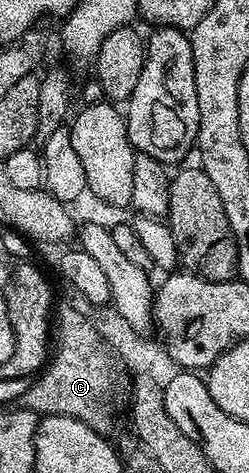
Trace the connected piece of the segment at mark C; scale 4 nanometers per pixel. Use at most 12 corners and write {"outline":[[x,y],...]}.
{"outline":[[57,305],[21,407],[110,434],[122,376],[95,321]]}

